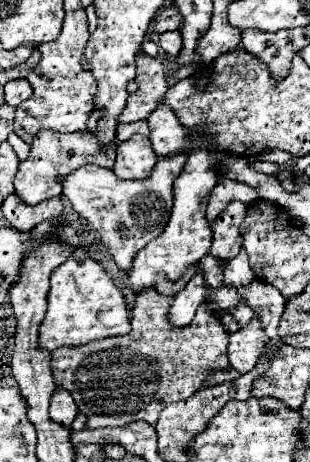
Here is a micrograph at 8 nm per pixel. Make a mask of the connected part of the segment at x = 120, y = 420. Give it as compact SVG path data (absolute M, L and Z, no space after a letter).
M154 290L142 292L142 296L136 296L130 334L94 340L90 344L84 344L82 348L58 348L58 352L52 352L54 380L58 380L60 388L72 394L80 412L88 416L88 428L124 426L136 420L144 420L150 426L156 426L160 412L168 404L190 398L214 372L230 370L228 332L218 314L210 312L204 302L198 306L192 324L178 328L172 326L168 320L172 300L172 296L160 296Z

